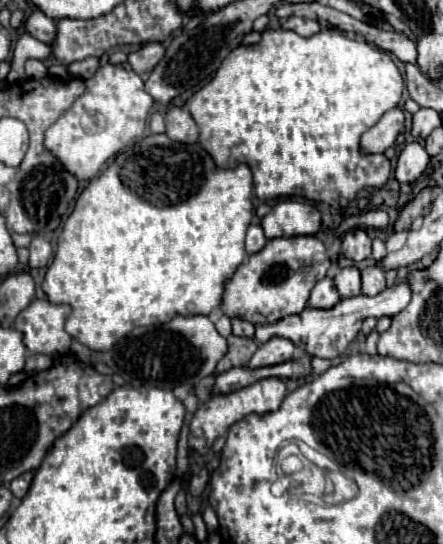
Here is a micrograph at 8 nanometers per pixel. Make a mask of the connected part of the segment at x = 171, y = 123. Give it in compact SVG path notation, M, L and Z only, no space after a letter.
M178 106L168 108L164 120L166 120L166 136L174 138L176 142L198 140L198 126L186 108L178 108Z

